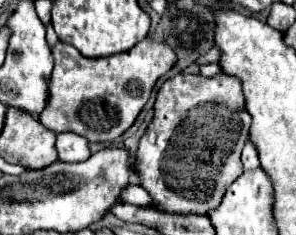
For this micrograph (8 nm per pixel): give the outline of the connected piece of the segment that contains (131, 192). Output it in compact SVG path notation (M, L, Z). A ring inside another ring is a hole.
M138 184L134 186L126 186L126 190L122 192L122 200L128 202L128 204L134 204L134 206L154 206L154 200L150 194L146 194L146 190Z

